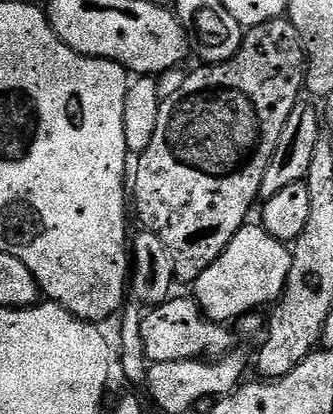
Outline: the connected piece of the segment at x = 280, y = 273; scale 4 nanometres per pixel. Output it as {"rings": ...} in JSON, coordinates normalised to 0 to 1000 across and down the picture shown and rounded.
{"rings":[[[736,543],[709,565],[703,582],[691,582],[691,592],[679,592],[667,621],[655,621],[655,630],[643,630],[643,640],[631,640],[631,650],[619,650],[619,659],[607,659],[607,669],[589,674],[583,729],[640,780],[673,785],[688,778],[682,771],[709,775],[748,756],[778,754],[784,749],[778,742],[799,739],[796,744],[802,744],[808,737],[826,734],[853,703],[877,628],[868,589],[811,572],[811,563],[790,543],[757,546]]]}

